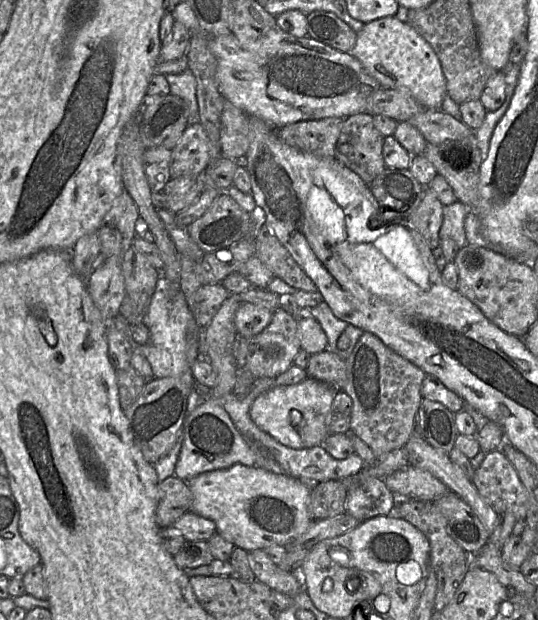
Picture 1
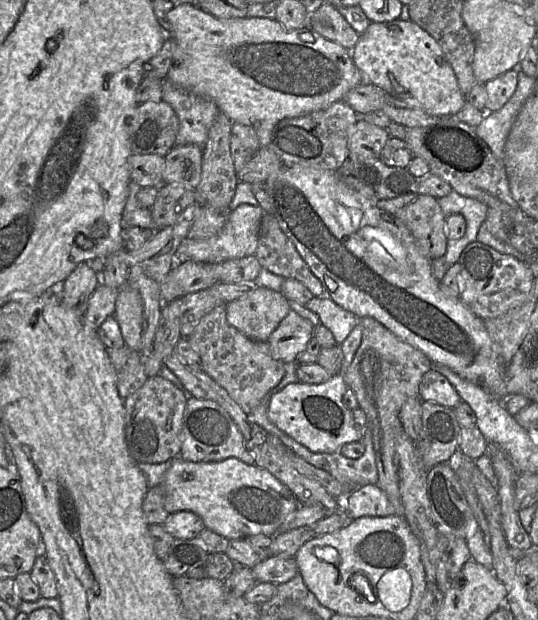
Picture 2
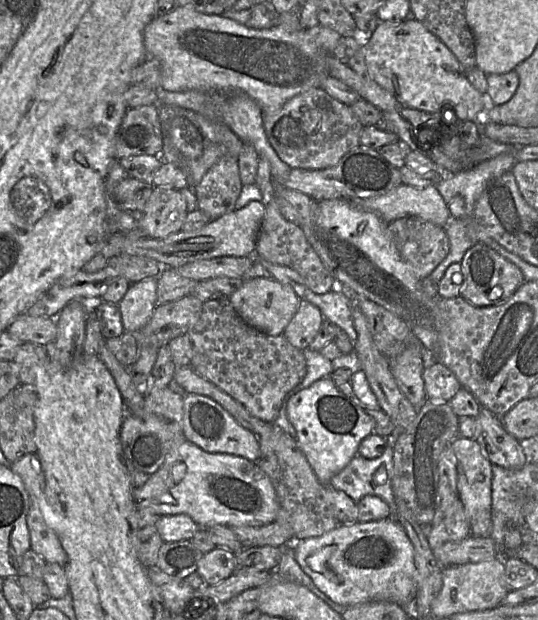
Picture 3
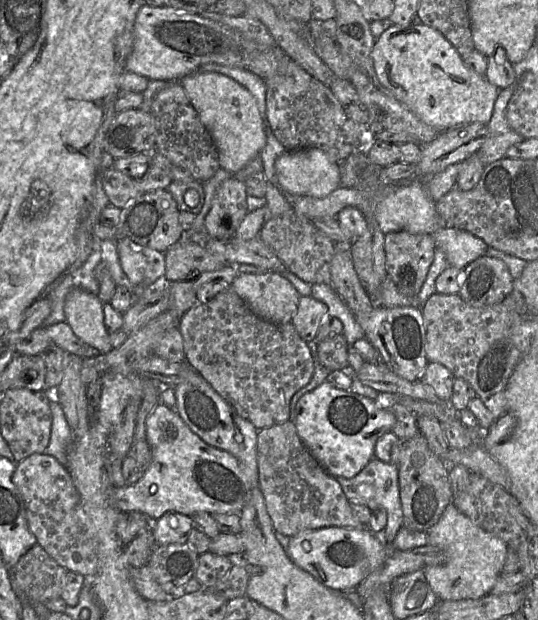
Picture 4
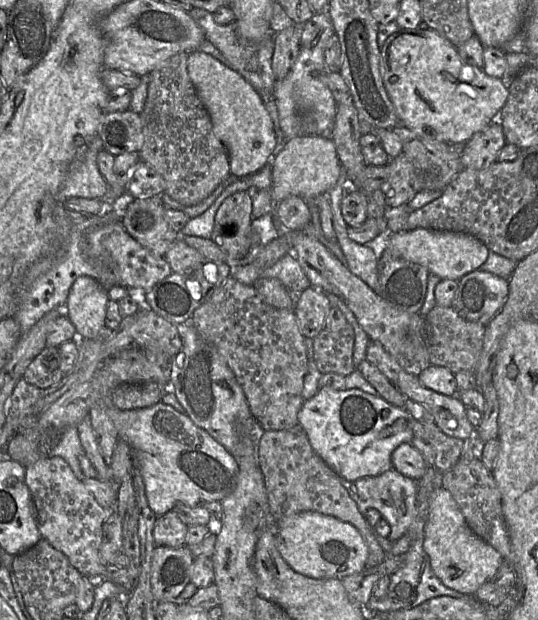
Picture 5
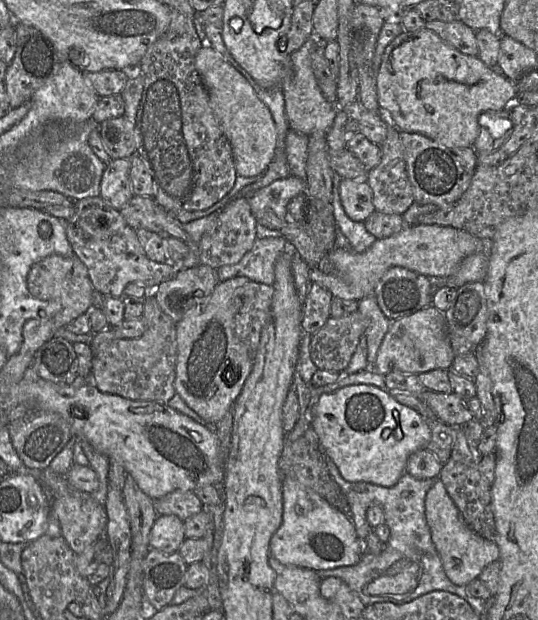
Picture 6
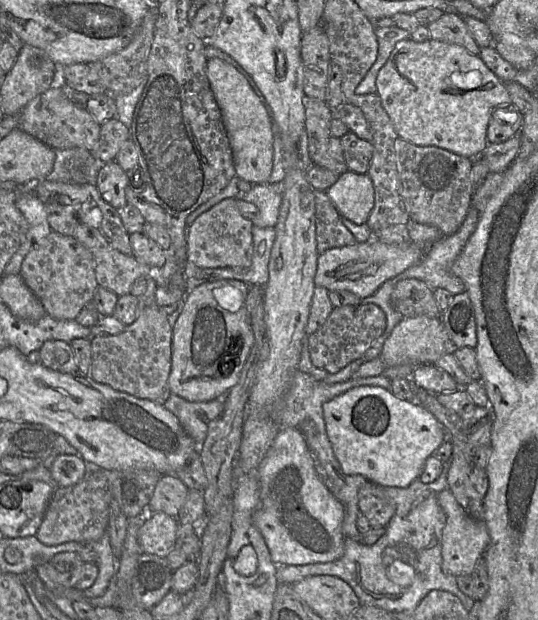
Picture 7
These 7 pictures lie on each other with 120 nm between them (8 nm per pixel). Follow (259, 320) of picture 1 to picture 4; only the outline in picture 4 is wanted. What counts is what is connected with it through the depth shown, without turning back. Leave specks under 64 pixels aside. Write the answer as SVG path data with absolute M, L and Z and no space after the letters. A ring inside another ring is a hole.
M238 273L231 288L255 315L268 322L289 323L297 312L300 296L279 273Z

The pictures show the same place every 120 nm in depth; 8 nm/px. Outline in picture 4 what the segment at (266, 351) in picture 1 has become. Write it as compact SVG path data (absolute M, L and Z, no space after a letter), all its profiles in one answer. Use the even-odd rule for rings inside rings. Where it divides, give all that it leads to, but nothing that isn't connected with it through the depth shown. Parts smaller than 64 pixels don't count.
M300 296L297 312L291 323L300 338L305 342L313 341L320 325L329 316L327 306L311 296Z

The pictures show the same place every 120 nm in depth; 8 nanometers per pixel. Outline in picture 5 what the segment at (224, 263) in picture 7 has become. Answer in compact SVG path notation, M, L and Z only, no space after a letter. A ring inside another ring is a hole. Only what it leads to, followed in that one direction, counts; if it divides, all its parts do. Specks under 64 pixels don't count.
M240 191L228 196L215 214L210 239L226 254L229 264L238 264L252 252L251 213L252 199L247 191Z

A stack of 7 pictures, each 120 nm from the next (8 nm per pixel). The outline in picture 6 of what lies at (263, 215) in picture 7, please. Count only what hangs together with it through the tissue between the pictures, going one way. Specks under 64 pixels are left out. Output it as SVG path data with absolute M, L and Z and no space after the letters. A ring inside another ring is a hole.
M288 176L255 191L248 203L254 217L256 214L270 209L280 220L286 221L288 203L298 195L306 195L306 192L305 179Z

